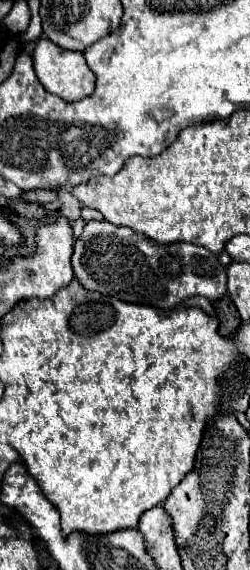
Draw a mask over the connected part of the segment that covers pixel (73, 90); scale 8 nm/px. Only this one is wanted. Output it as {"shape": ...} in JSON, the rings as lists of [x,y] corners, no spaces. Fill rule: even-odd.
{"shape":[[[41,37],[33,49],[33,69],[35,75],[39,79],[39,83],[49,91],[59,95],[65,101],[81,101],[87,95],[91,95],[91,91],[95,89],[95,75],[93,71],[87,67],[83,53],[71,53],[67,49],[61,49],[59,45],[51,43],[49,39]]]}

